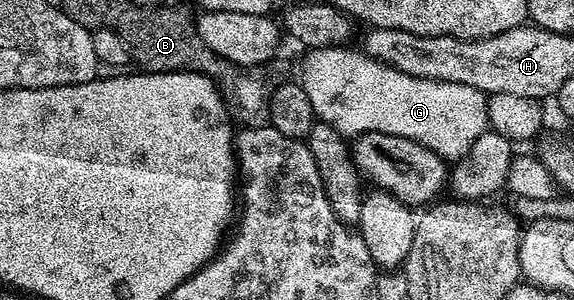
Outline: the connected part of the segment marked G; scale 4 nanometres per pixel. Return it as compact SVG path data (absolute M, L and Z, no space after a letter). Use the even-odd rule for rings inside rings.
M321 46L308 49L304 53L307 55L303 58L301 85L309 96L312 111L318 121L328 122L340 134L358 136L366 134L368 130L376 130L382 134L392 134L419 142L444 160L458 160L489 128L486 93L480 93L463 83L411 76L395 66L387 66L384 62L378 62L376 58L367 57L358 49L355 49L356 51L351 49L341 46Z

